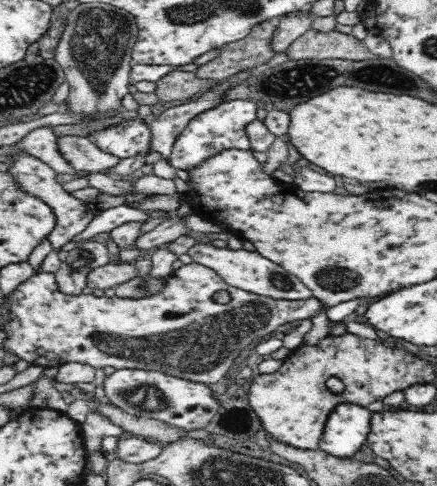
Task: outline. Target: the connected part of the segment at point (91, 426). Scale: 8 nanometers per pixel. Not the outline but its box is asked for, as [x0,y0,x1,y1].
[80,412,124,455]

